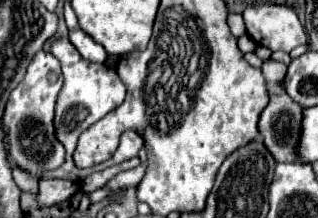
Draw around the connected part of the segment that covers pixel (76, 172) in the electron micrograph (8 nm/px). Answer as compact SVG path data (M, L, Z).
M60 37L60 39L54 39L50 51L56 55L56 59L62 63L62 73L64 73L64 87L58 95L58 103L56 103L56 117L54 117L54 125L56 125L56 135L58 139L62 141L62 145L66 147L66 163L58 169L58 171L64 171L66 177L70 177L72 181L82 181L86 175L94 173L94 171L102 171L102 169L108 169L112 165L120 165L124 161L130 161L134 157L138 157L138 151L144 147L144 141L140 135L128 131L122 135L122 141L120 141L120 147L118 147L118 153L112 155L108 159L108 163L104 165L94 165L94 167L88 167L88 169L80 169L72 163L72 143L78 141L80 133L86 131L90 125L94 125L98 119L102 119L104 115L108 115L110 111L114 111L116 107L122 105L124 101L124 95L126 95L126 87L124 83L120 81L118 73L108 69L104 63L92 63L92 61L86 61L78 51L76 47L70 43L68 37Z

